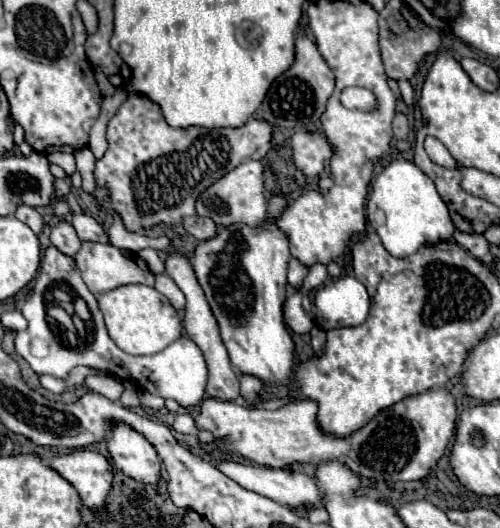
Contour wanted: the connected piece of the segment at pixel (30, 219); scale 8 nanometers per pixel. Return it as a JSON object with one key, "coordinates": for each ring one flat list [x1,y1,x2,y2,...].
{"coordinates":[[18,205,16,207,16,219,20,219,22,223,26,223,34,233,40,233,42,231,42,215,34,209,34,207,28,207,28,205]]}

